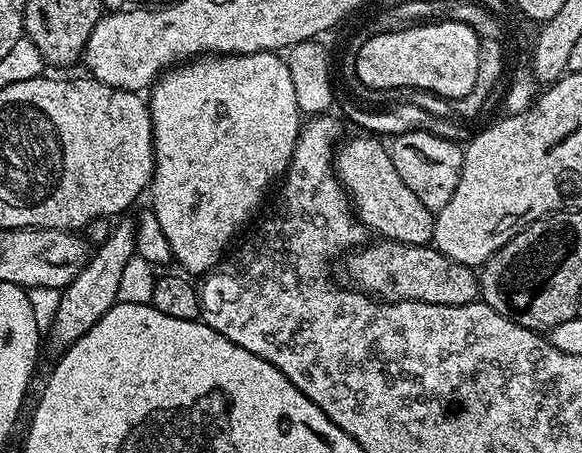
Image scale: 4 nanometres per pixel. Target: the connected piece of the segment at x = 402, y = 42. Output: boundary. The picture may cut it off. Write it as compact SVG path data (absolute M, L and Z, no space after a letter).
M434 21L411 25L394 33L376 34L358 44L357 58L353 61L353 69L357 77L370 91L378 89L395 90L403 87L427 89L442 99L460 99L468 97L477 85L477 76L481 70L481 54L483 41L477 38L478 30L462 21Z

